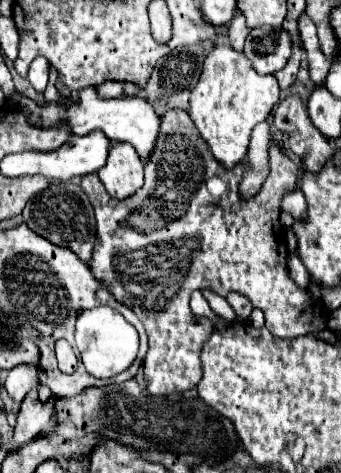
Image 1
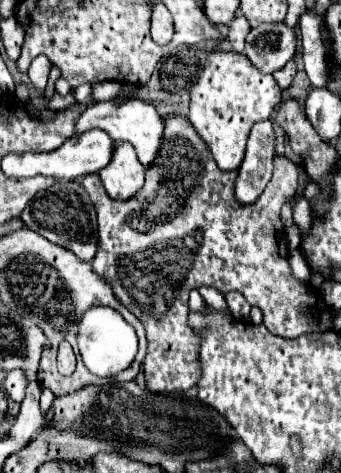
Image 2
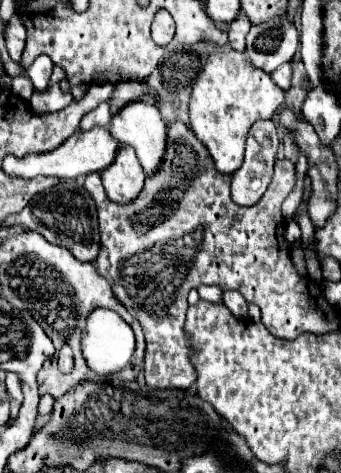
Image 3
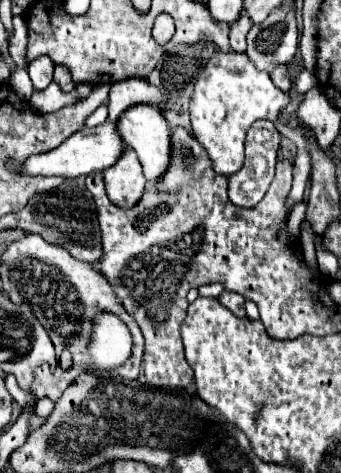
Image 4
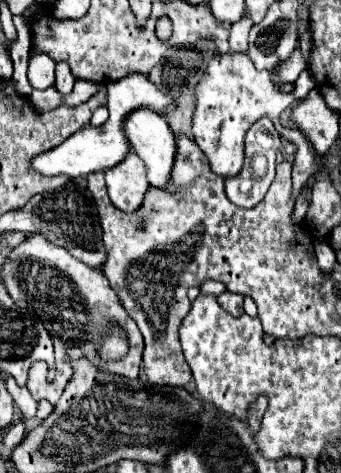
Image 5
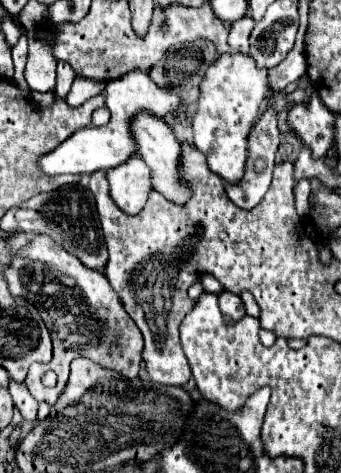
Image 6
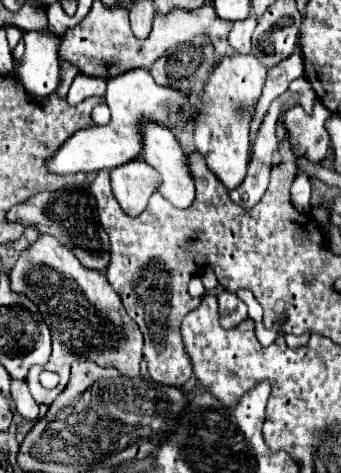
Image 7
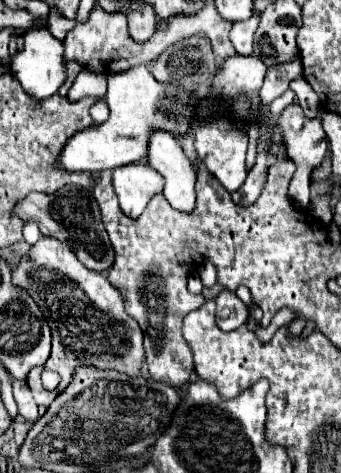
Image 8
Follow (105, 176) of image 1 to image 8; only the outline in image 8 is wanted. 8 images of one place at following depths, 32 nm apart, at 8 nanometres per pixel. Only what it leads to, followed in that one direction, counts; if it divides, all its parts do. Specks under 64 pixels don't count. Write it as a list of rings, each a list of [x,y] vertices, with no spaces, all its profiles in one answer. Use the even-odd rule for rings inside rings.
[[[126,164],[114,170],[114,190],[128,218],[138,218],[152,196],[160,194],[164,178],[148,164]]]

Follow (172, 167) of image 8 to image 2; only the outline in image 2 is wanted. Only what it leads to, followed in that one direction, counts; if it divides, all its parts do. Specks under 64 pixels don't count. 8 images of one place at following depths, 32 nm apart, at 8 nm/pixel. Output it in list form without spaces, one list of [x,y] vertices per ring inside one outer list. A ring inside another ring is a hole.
[[[140,98],[122,100],[120,104],[112,100],[112,102],[96,102],[96,104],[88,106],[84,110],[84,114],[78,118],[76,132],[88,132],[92,128],[102,128],[116,142],[132,144],[136,148],[138,160],[142,162],[144,168],[150,168],[154,164],[154,160],[158,158],[158,152],[162,146],[162,136],[164,136],[164,120],[158,116],[158,112],[152,104],[148,104]]]

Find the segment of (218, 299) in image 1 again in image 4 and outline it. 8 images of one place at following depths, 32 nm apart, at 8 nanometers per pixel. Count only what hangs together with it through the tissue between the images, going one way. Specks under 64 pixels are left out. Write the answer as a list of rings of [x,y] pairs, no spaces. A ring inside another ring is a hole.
[[[214,282],[214,284],[204,284],[198,288],[198,292],[202,296],[208,296],[208,298],[218,298],[222,292],[224,292],[224,286],[220,282]]]

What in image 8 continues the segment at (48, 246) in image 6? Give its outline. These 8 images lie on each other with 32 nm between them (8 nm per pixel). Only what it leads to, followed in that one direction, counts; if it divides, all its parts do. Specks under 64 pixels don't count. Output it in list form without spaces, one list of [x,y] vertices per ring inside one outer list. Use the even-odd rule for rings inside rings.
[[[42,236],[32,246],[30,254],[20,260],[14,270],[14,280],[34,296],[52,330],[50,360],[44,366],[34,368],[28,376],[28,386],[36,404],[48,406],[72,382],[76,366],[94,366],[100,370],[118,370],[128,376],[140,376],[144,362],[144,334],[138,322],[128,316],[120,292],[108,282],[106,274],[84,268],[68,244]],[[42,368],[56,370],[62,376],[56,390],[50,392],[42,386]]]

